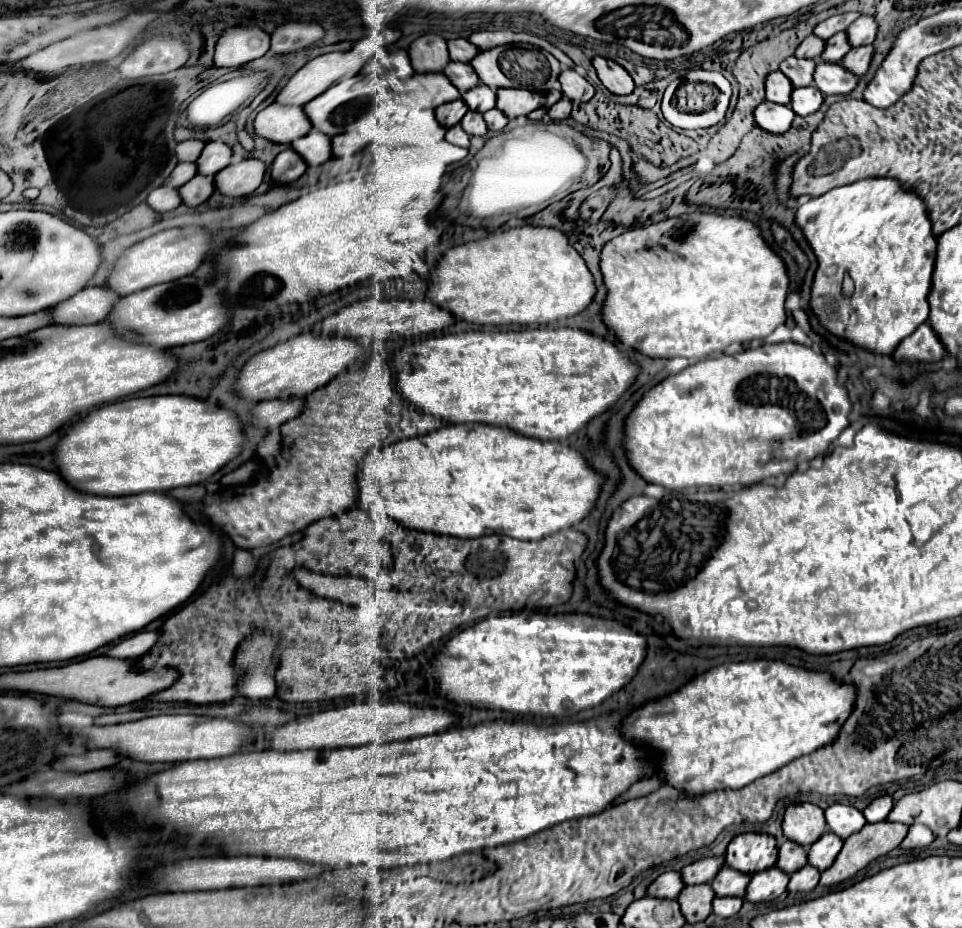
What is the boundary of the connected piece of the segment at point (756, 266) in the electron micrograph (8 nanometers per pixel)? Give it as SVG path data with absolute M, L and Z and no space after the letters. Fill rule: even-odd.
M684 213L676 219L666 219L656 225L648 227L636 227L630 231L624 231L620 237L614 237L608 241L600 253L600 271L606 285L606 299L602 303L602 321L616 335L622 349L636 349L642 355L654 357L654 359L672 359L672 357L686 357L686 359L704 359L710 353L720 353L730 343L748 343L752 339L762 339L770 335L778 325L786 321L784 313L784 301L788 295L788 275L782 259L774 253L774 249L762 239L760 227L748 219L742 217L724 217L718 213Z

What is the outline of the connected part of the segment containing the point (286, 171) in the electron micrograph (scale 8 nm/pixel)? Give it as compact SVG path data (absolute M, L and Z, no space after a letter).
M286 149L278 153L278 157L274 159L270 167L270 177L276 183L288 185L288 183L294 183L300 175L304 175L304 171L306 171L306 163L302 161L302 157L298 157L294 149Z

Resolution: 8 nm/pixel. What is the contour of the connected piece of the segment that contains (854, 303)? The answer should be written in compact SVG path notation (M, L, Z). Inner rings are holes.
M864 179L836 187L800 205L796 211L796 225L802 229L808 247L816 255L818 269L812 281L810 311L826 331L876 355L890 355L904 337L914 333L914 329L928 319L926 299L932 285L936 237L932 235L926 207L918 195L902 191L894 179ZM844 275L854 281L854 293L848 299L842 295Z

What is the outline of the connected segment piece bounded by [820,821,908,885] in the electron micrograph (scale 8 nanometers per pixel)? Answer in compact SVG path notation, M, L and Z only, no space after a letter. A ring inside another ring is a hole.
M866 823L858 833L850 835L844 841L842 853L838 853L834 865L822 871L820 885L836 885L844 879L854 877L860 869L864 869L870 861L886 855L896 849L900 841L906 837L908 827L902 823Z

